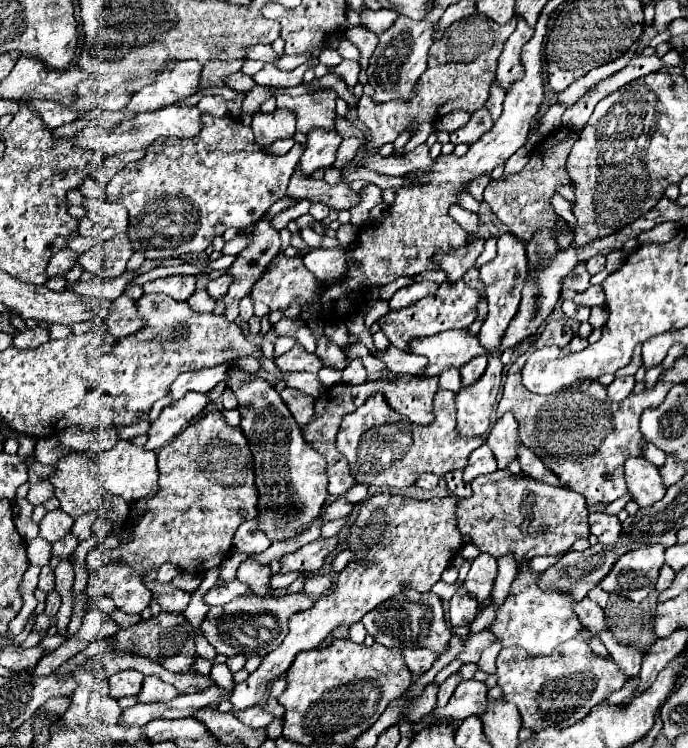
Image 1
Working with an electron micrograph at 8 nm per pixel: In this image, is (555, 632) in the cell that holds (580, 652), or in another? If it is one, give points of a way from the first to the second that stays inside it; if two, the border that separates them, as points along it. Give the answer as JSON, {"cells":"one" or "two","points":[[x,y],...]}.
{"cells":"two","points":[[541,656],[551,655],[551,652],[554,652],[558,645],[570,639],[581,637],[585,642],[588,642],[595,655],[607,660]]}

